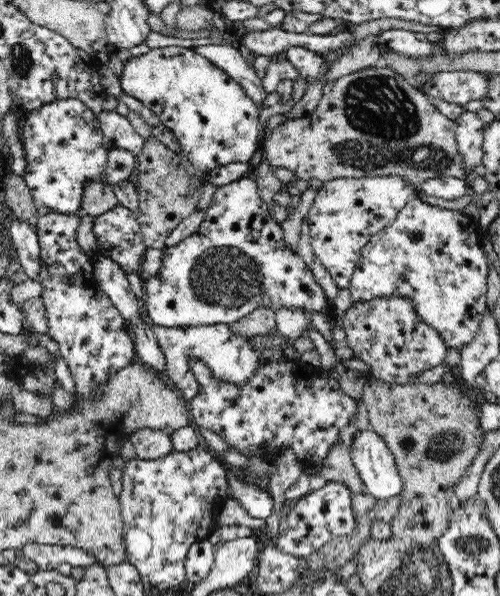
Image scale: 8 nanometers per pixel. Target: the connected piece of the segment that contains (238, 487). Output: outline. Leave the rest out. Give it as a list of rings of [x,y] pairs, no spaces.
[[[230,477],[228,491],[233,493],[240,505],[243,505],[250,517],[254,519],[268,519],[274,511],[274,499],[268,491],[252,485],[248,480]]]

